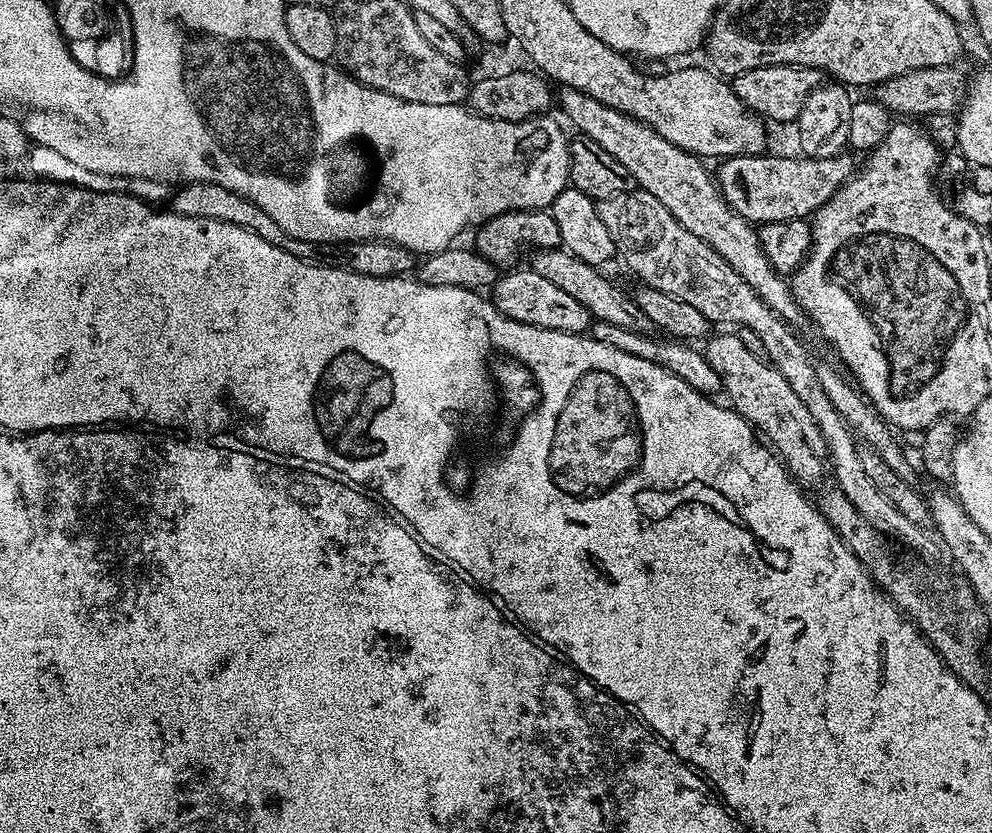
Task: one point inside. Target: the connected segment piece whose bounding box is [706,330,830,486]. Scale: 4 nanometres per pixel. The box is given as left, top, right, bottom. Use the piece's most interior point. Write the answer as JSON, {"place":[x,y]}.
{"place":[760,394]}

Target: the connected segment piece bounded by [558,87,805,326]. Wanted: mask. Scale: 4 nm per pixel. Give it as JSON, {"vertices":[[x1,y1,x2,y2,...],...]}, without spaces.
{"vertices":[[561,87,558,92,558,108,568,115,570,123,576,127,575,131,581,136,588,136,602,150,606,150,613,158,618,158,626,170,630,170,632,177,643,191,654,194,690,234,698,234,702,242,706,242,734,270,739,274,740,280,770,306,775,316,783,318,787,324,799,325,799,320,805,319,800,303,794,298,791,283,781,273,774,270,770,264,770,258,760,245,759,231,749,224,742,214,738,214,726,202,726,198,720,193,720,186,716,183,716,177,710,171,703,159,693,152,682,150,668,142,656,129,644,123,643,120,635,120,634,117,624,112,614,110,598,98,590,98,590,94,582,94,577,88]]}

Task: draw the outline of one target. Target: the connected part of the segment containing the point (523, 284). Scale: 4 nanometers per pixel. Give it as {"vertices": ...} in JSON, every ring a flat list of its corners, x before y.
{"vertices":[[520,270,505,271,490,292,496,309,506,314,506,318,514,318,514,322,526,322,526,326,538,326,559,332,584,334,591,329,594,321,586,306,582,306,582,302,577,302,571,294,566,294,566,290,554,286,554,282,542,278,542,274,531,270,516,271]]}

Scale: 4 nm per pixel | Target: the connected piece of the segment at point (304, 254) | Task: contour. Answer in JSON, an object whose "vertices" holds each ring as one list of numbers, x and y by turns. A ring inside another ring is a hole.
{"vertices":[[214,182,179,185,172,193,170,208,171,211,182,214,186,218,214,218,222,222,230,222,234,226,242,226,242,230,250,230,258,234,258,238,266,238,266,242,274,242,274,246,286,250,286,254,294,254,294,258,299,260,311,261,315,257,312,255,318,252,317,245,302,242,298,238,290,238,290,234,286,234,286,230,282,230,282,226,278,226,278,222,274,222,274,218,270,218,266,210,254,206,254,202,242,198,242,194,234,194,234,190,226,190,226,186,214,186]]}

